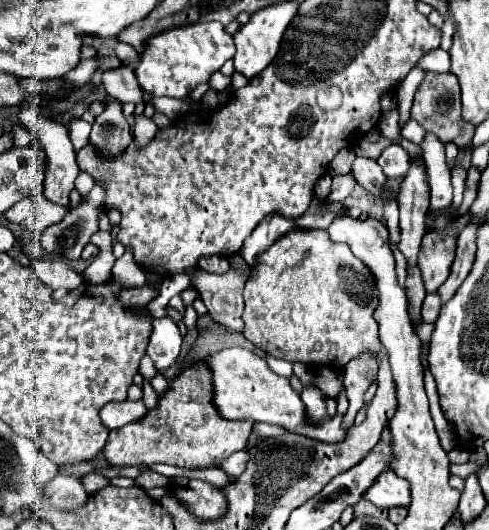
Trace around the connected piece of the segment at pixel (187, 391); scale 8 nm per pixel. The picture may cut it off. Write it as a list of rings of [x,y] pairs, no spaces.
[[[205,358],[185,368],[165,394],[159,396],[157,406],[143,418],[111,430],[103,454],[113,466],[151,466],[155,462],[173,464],[179,468],[209,468],[229,454],[243,450],[251,434],[253,422],[225,420],[213,404],[211,368]]]

